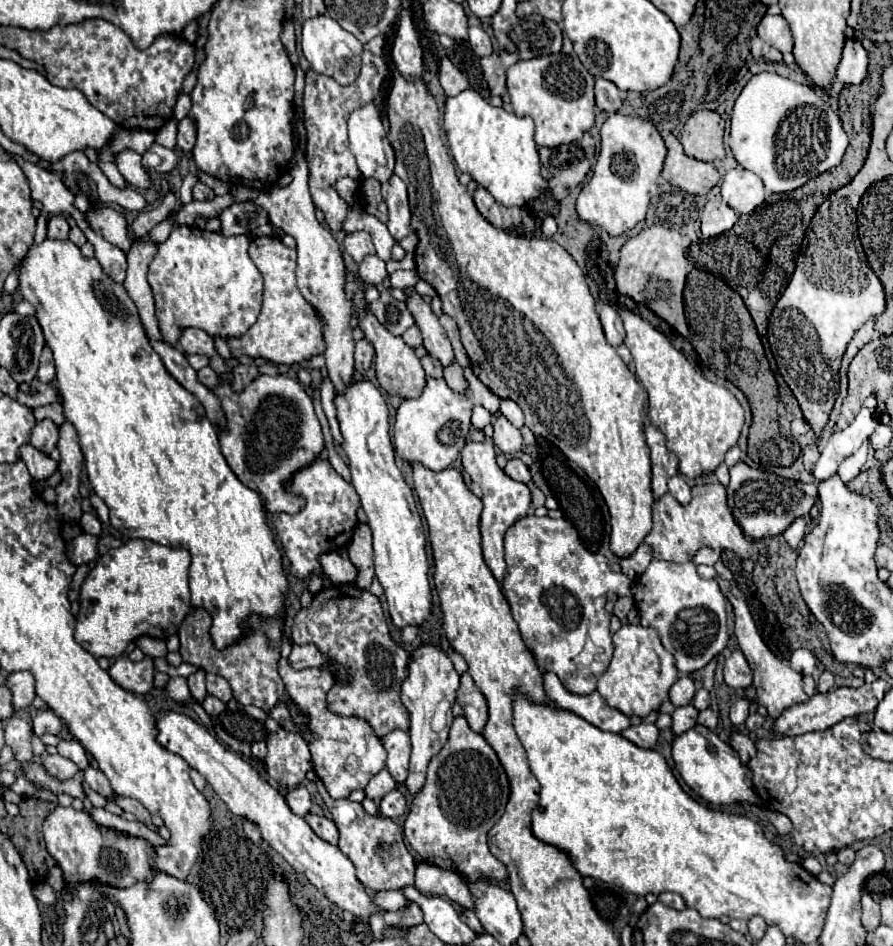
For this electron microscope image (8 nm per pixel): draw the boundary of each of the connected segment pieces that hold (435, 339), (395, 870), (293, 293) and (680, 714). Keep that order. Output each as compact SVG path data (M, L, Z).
M405 289L405 293L409 295L407 307L415 317L415 325L421 329L425 349L429 351L429 355L439 359L443 367L449 367L455 361L453 347L451 347L451 341L447 339L439 319L433 315L431 305L425 303L423 297L415 289Z
M315 779L315 785L339 829L339 849L355 865L357 879L371 891L403 889L405 885L413 885L415 859L403 843L403 831L383 815L369 815L361 803L353 803L349 799L331 799L319 779Z
M255 237L249 245L249 257L257 265L263 275L263 307L247 333L241 337L227 337L227 345L233 357L249 355L249 357L263 357L273 363L295 365L301 361L311 359L313 355L321 355L325 351L325 343L321 339L321 321L309 303L305 303L301 291L297 291L295 283L295 249L285 247L277 237Z
M689 703L689 705L683 705L683 707L677 707L675 709L675 713L671 715L673 717L673 733L675 735L681 735L681 733L685 733L689 727L695 727L695 723L697 723L697 709Z

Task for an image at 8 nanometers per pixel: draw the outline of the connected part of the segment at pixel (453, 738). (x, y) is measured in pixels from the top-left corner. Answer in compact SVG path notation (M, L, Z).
M455 717L443 749L429 761L425 785L413 797L409 815L403 825L405 837L409 841L409 845L429 865L451 869L455 873L465 875L469 881L477 881L483 877L503 881L503 879L507 879L507 869L501 861L497 861L491 855L489 845L487 845L487 831L503 815L507 799L509 799L509 781L507 781L507 775L505 775L495 751L491 749L491 745L485 741L485 737L481 733L475 733L469 727L465 717Z

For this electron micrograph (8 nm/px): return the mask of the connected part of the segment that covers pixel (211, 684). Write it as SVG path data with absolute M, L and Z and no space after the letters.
M207 673L207 691L209 691L209 695L217 697L223 703L229 703L229 699L233 697L231 685L223 677L219 677L215 673Z

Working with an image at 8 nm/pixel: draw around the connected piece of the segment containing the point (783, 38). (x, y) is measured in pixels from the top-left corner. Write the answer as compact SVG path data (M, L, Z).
M765 15L757 27L757 33L765 43L777 47L781 53L793 49L793 35L783 15Z

